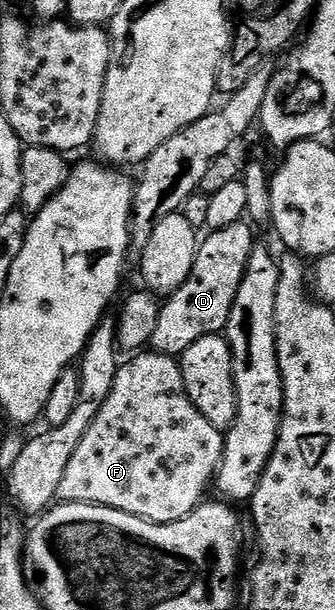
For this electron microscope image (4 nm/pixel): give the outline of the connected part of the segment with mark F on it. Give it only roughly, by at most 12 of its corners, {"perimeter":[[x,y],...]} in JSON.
{"perimeter":[[142,351],[57,500],[179,522],[206,499],[225,437],[180,363]]}

